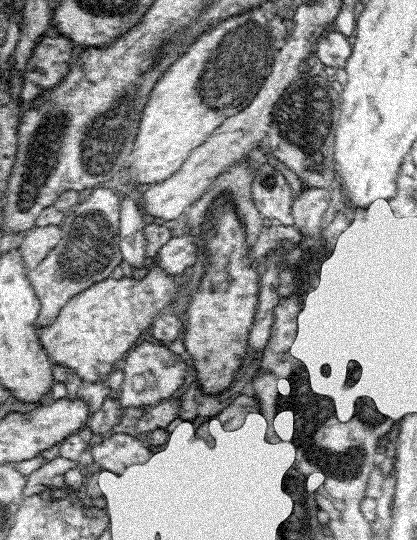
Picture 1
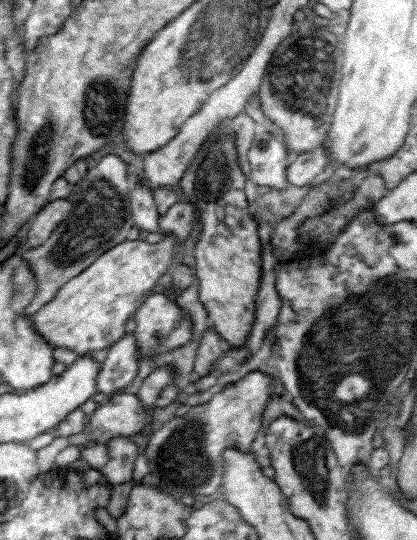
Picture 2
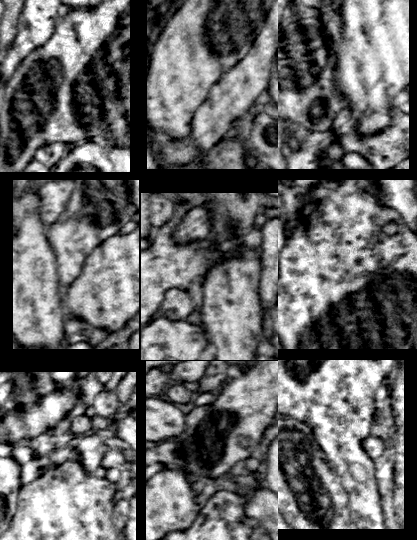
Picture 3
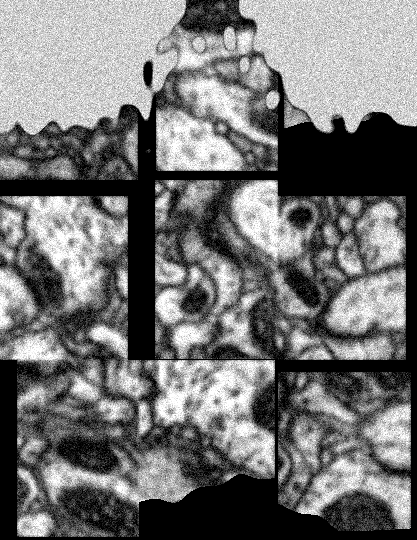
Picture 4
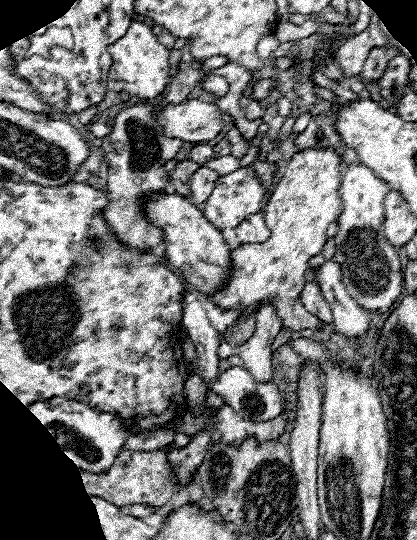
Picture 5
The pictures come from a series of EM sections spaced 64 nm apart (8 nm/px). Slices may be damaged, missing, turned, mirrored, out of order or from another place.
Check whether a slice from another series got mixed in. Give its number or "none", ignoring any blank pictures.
none

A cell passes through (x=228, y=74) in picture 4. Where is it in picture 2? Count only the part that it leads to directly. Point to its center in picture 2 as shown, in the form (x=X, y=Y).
(x=46, y=221)

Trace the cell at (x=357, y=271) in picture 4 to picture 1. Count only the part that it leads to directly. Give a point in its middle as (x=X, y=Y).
(x=156, y=418)

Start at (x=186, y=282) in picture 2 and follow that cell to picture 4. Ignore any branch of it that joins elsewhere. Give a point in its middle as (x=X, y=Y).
(x=10, y=223)

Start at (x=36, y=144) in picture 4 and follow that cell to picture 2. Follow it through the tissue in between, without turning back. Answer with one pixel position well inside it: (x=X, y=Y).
(x=75, y=423)

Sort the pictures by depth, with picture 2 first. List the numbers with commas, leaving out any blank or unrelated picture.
2, 1, 3, 5, 4

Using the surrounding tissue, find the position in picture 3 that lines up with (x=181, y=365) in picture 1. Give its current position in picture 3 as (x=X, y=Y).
(x=198, y=334)

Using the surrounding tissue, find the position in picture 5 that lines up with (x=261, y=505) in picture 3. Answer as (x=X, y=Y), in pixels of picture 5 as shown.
(x=65, y=107)

